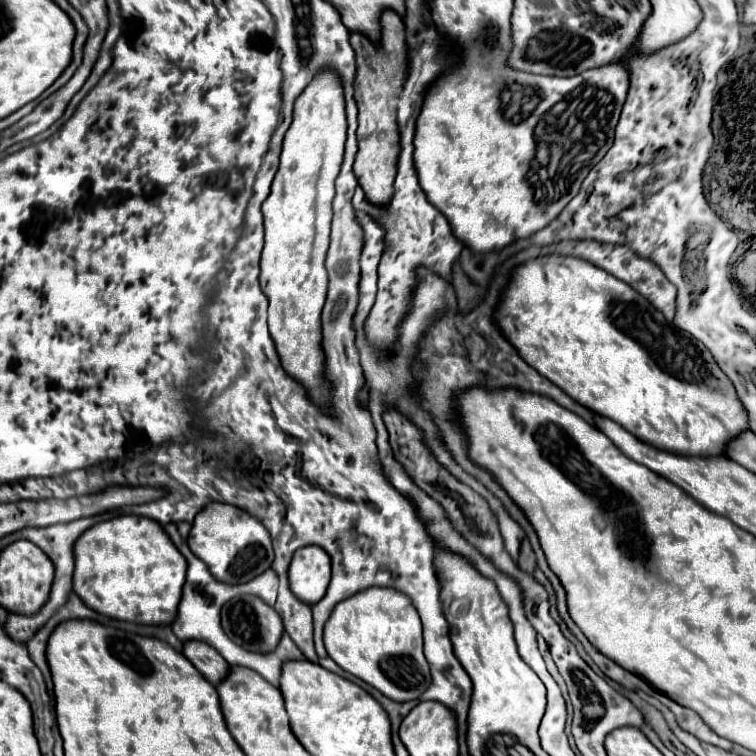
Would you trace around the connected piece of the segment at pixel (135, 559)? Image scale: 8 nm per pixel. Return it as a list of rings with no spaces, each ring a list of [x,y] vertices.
[[[134,514],[98,522],[76,540],[74,558],[74,592],[98,614],[144,626],[172,626],[176,620],[186,560],[158,522]]]

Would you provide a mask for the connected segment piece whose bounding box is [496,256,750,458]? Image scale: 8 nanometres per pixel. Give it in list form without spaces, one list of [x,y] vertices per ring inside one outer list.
[[[542,256],[536,260],[530,260],[522,266],[518,266],[512,274],[512,282],[496,310],[496,320],[502,330],[502,334],[510,340],[512,346],[516,346],[518,354],[532,366],[536,368],[542,376],[546,376],[550,382],[554,382],[558,388],[562,388],[572,400],[580,402],[584,408],[614,420],[620,424],[624,430],[628,430],[632,436],[638,440],[660,448],[664,452],[672,452],[678,456],[700,456],[700,458],[710,458],[710,456],[726,456],[728,454],[728,444],[736,440],[742,432],[750,430],[750,420],[748,420],[748,410],[744,410],[744,404],[740,402],[740,396],[736,394],[736,388],[732,386],[732,380],[716,366],[716,360],[712,358],[710,350],[700,344],[696,338],[692,338],[688,332],[678,330],[674,324],[670,324],[644,296],[640,296],[636,290],[632,290],[628,284],[622,280],[614,278],[606,270],[580,260],[580,258],[570,258],[570,256]]]

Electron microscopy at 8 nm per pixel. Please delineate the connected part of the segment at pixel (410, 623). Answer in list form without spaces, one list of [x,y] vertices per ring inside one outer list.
[[[370,588],[370,590],[362,590],[360,594],[340,602],[324,626],[324,644],[326,644],[328,656],[340,668],[344,668],[352,676],[364,680],[366,684],[374,686],[378,692],[382,692],[390,700],[396,700],[396,702],[414,700],[430,686],[430,678],[428,678],[430,667],[424,660],[424,652],[422,652],[420,616],[418,616],[416,608],[412,606],[410,598],[400,594],[398,590]]]

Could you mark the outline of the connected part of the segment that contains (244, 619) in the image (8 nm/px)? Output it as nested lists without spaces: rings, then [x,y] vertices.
[[[248,594],[232,598],[230,602],[224,604],[222,628],[228,634],[228,638],[234,640],[238,646],[250,652],[258,652],[258,654],[274,652],[284,634],[284,624],[280,622],[280,614],[276,614],[276,610],[264,604],[258,596],[248,596]]]

